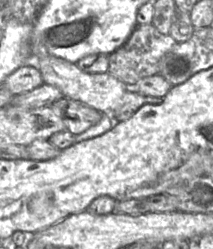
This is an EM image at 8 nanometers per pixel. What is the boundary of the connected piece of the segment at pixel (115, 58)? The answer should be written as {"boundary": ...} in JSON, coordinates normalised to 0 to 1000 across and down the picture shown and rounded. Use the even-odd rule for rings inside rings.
{"boundary":[[[714,96],[634,104],[601,161],[512,221],[507,293],[601,341],[746,297],[770,221],[831,173]]]}

